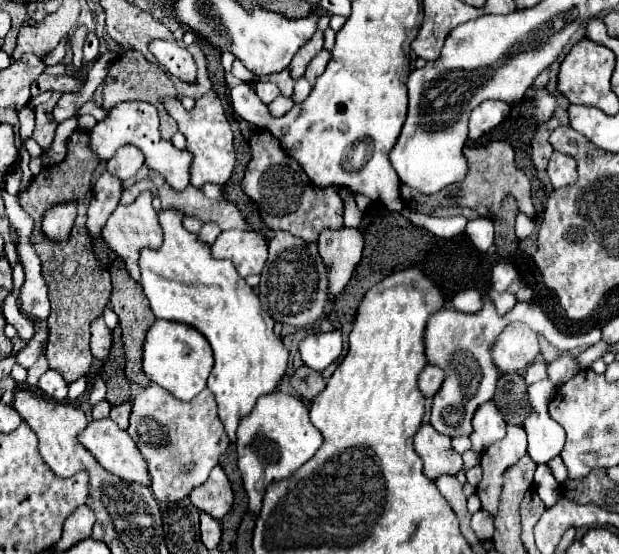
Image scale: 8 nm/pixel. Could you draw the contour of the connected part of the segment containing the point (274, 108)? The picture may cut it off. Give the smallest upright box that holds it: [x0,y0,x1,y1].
[268,96,294,118]

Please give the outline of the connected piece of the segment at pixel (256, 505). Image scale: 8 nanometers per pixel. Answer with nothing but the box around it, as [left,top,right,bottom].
[236,392,322,514]

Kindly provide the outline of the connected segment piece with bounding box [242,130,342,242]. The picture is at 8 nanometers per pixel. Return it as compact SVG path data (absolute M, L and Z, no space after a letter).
M258 130L250 138L252 158L242 182L244 192L258 204L258 210L272 230L286 230L292 236L316 242L320 230L342 226L342 200L336 186L316 188L304 168L288 156L278 138L268 130Z

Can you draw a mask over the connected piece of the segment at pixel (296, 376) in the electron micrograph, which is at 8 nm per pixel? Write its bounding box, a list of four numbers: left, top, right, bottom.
[290,366,326,400]

